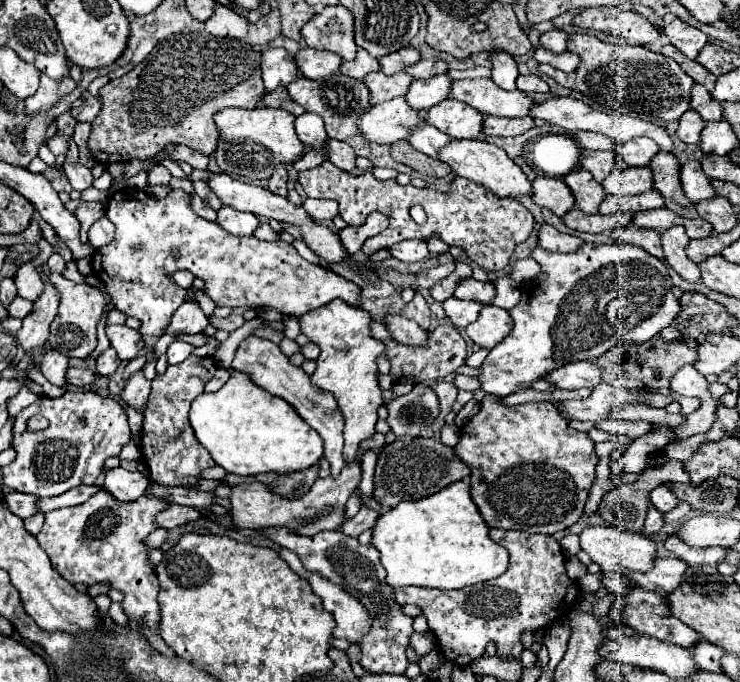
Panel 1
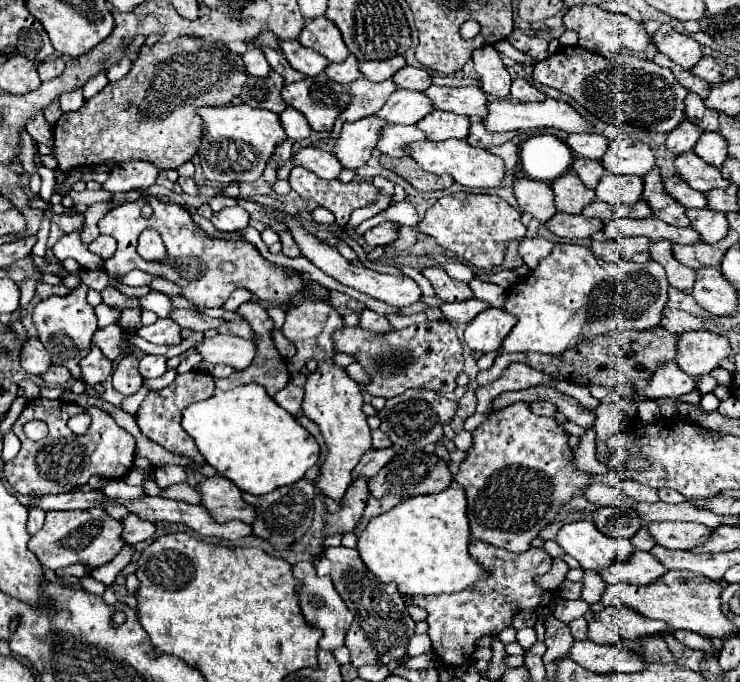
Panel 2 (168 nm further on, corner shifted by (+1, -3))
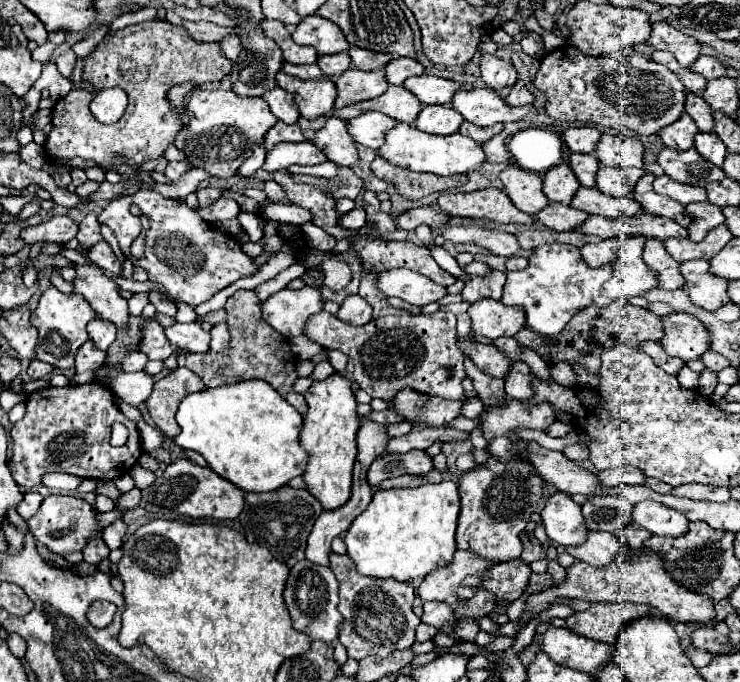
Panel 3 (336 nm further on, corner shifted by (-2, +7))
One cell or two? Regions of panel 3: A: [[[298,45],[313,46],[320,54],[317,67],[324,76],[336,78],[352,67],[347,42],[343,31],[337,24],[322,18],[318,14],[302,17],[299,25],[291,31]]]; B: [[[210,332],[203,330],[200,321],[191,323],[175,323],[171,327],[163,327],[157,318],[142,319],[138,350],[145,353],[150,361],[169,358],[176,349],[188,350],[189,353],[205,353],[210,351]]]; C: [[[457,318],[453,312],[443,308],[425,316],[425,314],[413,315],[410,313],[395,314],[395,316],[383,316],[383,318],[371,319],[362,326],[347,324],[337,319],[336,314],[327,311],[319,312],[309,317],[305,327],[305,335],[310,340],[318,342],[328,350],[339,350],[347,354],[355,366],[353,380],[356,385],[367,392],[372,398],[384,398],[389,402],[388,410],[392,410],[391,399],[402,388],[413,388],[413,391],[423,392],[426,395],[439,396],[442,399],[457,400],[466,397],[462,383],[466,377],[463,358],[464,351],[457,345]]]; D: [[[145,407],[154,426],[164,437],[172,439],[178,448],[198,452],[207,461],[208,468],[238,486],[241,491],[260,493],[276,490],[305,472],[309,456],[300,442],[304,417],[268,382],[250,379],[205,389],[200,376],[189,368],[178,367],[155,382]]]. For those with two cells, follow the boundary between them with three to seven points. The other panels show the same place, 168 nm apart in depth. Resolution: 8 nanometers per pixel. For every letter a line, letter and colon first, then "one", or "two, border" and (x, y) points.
A: two, border (347, 51), (333, 54), (320, 55)
B: two, border (165, 327), (165, 337), (176, 348)
C: one
D: two, border (204, 389), (189, 393), (178, 404), (175, 418), (180, 431), (172, 439)

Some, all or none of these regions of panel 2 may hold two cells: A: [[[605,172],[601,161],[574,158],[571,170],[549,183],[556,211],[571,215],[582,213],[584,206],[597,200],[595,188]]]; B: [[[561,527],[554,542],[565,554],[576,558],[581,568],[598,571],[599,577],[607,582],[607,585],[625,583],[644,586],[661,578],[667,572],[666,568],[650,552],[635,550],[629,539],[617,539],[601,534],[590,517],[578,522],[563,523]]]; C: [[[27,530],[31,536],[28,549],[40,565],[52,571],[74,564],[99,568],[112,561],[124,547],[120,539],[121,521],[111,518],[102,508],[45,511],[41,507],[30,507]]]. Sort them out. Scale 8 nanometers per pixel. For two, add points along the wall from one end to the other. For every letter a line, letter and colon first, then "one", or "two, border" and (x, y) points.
A: two, border (571, 170), (584, 185), (594, 189)
B: two, border (635, 550), (627, 558), (615, 560), (606, 567), (597, 570)
C: two, border (45, 511), (41, 527), (31, 536)

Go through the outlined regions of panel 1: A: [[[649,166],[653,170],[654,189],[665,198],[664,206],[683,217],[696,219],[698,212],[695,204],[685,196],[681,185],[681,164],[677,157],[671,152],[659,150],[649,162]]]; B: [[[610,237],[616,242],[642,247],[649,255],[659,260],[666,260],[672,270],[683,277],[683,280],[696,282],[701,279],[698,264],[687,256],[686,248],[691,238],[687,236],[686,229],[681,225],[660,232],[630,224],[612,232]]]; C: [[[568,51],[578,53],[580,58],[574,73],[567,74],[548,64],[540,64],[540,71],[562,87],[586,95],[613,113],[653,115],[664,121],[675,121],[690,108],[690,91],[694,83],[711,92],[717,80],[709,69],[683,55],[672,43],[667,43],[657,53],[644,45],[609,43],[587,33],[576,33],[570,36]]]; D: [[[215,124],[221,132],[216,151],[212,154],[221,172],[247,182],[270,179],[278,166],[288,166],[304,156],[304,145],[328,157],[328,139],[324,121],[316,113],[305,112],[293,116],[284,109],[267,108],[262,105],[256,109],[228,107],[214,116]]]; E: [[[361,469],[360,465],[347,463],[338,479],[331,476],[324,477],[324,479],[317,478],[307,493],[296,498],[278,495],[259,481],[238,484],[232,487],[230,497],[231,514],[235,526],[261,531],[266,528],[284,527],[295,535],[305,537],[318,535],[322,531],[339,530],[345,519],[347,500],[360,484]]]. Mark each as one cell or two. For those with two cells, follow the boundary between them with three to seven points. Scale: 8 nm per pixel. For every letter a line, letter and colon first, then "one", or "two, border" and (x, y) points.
A: one
B: two, border (662, 232), (660, 243), (664, 259)
C: two, border (660, 53), (669, 56), (694, 82)
D: two, border (296, 116), (294, 119), (294, 131), (304, 144)
E: one

